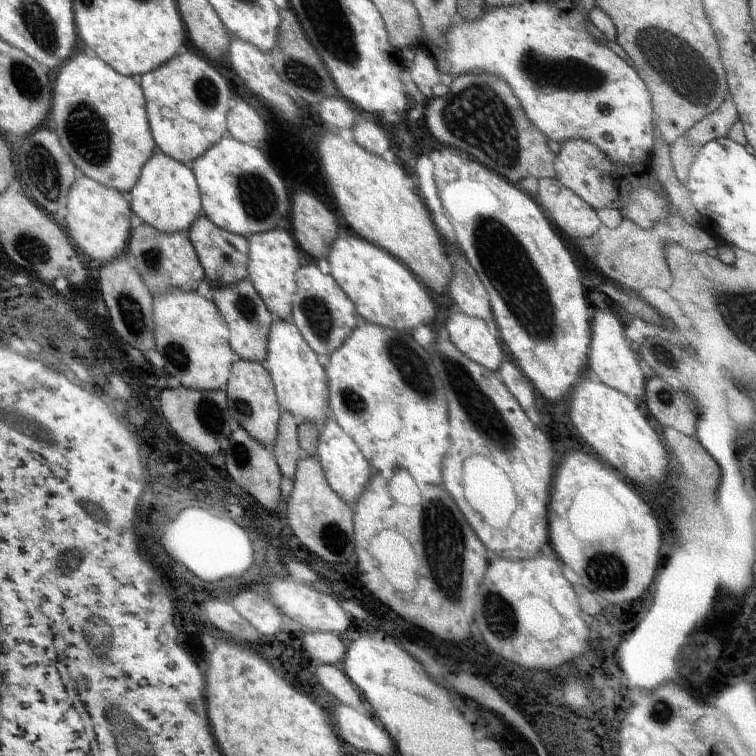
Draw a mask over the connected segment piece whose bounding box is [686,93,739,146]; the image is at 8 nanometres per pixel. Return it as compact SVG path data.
M728 93L720 108L714 114L708 114L706 118L702 118L698 124L694 124L686 132L686 138L692 146L712 142L717 138L726 137L730 127L738 120L738 111L732 102L732 96Z

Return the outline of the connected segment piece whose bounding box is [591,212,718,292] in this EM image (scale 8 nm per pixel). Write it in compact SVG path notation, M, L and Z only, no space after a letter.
M673 212L664 220L656 222L654 228L642 230L634 222L622 219L620 226L610 229L606 225L600 226L600 230L591 236L591 239L598 248L596 262L602 274L617 284L624 284L630 290L640 292L640 288L656 286L662 290L668 290L672 284L672 271L664 258L664 246L668 242L676 242L684 250L705 253L708 249L716 249L718 242L711 236L703 226L693 226L681 217L678 212Z

